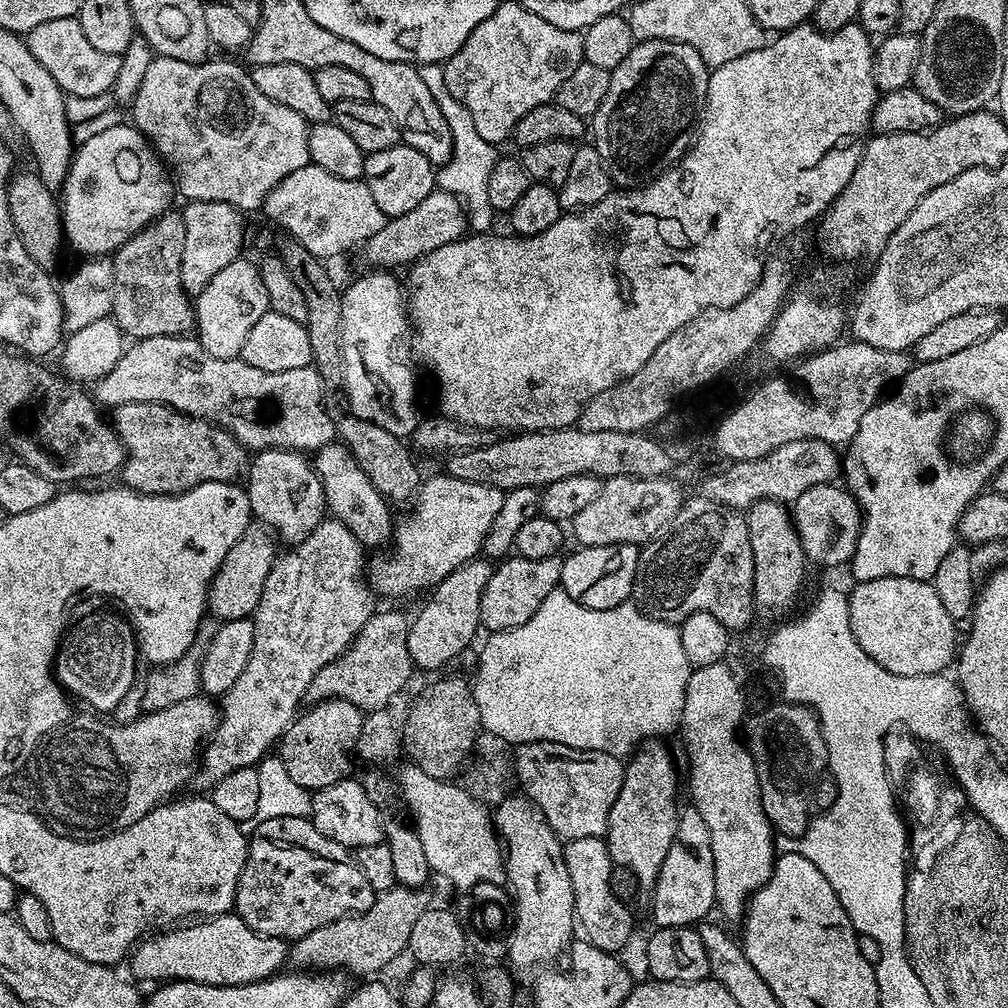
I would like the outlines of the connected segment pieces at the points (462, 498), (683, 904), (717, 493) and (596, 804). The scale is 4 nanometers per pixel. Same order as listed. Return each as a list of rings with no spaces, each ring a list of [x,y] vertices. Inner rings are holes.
[[[441,474],[441,476],[432,476],[423,481],[420,485],[419,492],[416,493],[414,499],[411,501],[410,507],[412,512],[408,512],[400,521],[395,521],[394,524],[394,539],[391,541],[392,549],[389,552],[380,552],[376,557],[369,559],[366,564],[366,579],[368,581],[369,588],[372,589],[373,593],[377,597],[380,596],[412,596],[415,592],[425,590],[431,590],[436,585],[441,584],[447,576],[450,575],[454,570],[458,570],[458,566],[467,564],[469,560],[477,559],[481,555],[484,539],[486,538],[486,530],[490,530],[490,522],[494,522],[495,516],[498,514],[498,510],[502,507],[504,501],[505,489],[495,488],[489,484],[479,484],[478,482],[470,482],[469,480],[463,480],[462,478],[454,478],[447,474]]]
[[[691,806],[685,808],[685,812],[683,809],[679,813],[676,837],[670,850],[666,850],[660,873],[656,875],[656,885],[650,889],[653,925],[662,928],[695,925],[707,917],[704,915],[708,911],[713,911],[716,903],[714,850],[710,850],[710,830],[706,822],[702,822],[702,814],[698,814]]]
[[[821,440],[786,442],[770,454],[753,460],[738,460],[729,463],[728,471],[721,476],[709,476],[706,481],[707,499],[723,504],[733,510],[747,510],[760,500],[779,500],[785,506],[795,500],[810,486],[833,483],[842,472],[842,456],[833,445]]]
[[[530,742],[517,744],[514,748],[514,778],[520,783],[519,791],[531,800],[544,816],[544,820],[554,830],[561,841],[574,838],[603,837],[608,831],[610,806],[622,786],[624,764],[621,757],[611,756],[598,750],[578,750],[574,746],[562,746],[558,742]]]

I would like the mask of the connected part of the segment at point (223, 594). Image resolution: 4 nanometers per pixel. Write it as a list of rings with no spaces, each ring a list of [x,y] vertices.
[[[252,522],[242,538],[238,538],[238,542],[230,546],[230,554],[222,558],[222,566],[218,566],[215,578],[208,585],[206,608],[215,619],[221,622],[247,620],[256,611],[262,590],[266,586],[266,578],[278,559],[276,544],[278,545],[277,537],[269,529],[259,522]]]

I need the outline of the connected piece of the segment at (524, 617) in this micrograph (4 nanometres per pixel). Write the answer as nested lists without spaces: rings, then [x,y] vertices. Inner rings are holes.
[[[512,554],[499,561],[490,574],[490,582],[486,582],[486,590],[482,590],[480,599],[480,622],[489,633],[505,632],[514,626],[522,626],[522,622],[530,622],[534,610],[546,602],[546,594],[560,588],[562,559],[559,555],[541,560],[527,560]]]

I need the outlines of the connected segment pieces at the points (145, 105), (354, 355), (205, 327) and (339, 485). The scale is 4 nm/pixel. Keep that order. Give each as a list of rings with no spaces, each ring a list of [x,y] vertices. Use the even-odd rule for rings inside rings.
[[[156,56],[151,62],[150,66],[146,70],[146,75],[142,78],[142,84],[138,86],[138,94],[132,100],[130,105],[130,111],[132,111],[132,116],[130,112],[130,120],[135,127],[139,128],[140,132],[143,136],[145,136],[152,145],[153,148],[156,149],[157,153],[162,157],[165,165],[170,169],[170,175],[174,181],[174,188],[177,193],[180,192],[184,195],[183,199],[185,201],[189,200],[209,200],[210,202],[226,202],[230,206],[234,206],[235,208],[239,208],[241,212],[245,214],[251,214],[252,211],[263,209],[264,200],[270,194],[270,190],[274,186],[278,186],[278,182],[282,182],[282,178],[286,178],[286,174],[294,174],[294,170],[302,170],[302,166],[306,166],[310,162],[310,150],[308,149],[308,129],[310,127],[308,121],[302,118],[302,114],[298,114],[295,110],[290,110],[290,106],[282,106],[282,102],[274,102],[274,98],[266,98],[266,94],[262,94],[262,90],[258,90],[258,86],[254,86],[254,78],[252,77],[251,71],[243,63],[235,64],[232,61],[232,58],[224,58],[228,60],[215,60],[215,58],[209,58],[200,64],[191,64],[190,62],[178,61],[175,58],[166,58],[165,56]]]
[[[372,270],[369,271],[369,276],[362,276],[354,281],[348,289],[344,288],[341,298],[341,330],[340,330],[340,344],[341,344],[341,358],[342,366],[345,372],[344,390],[349,398],[349,406],[352,409],[353,415],[362,418],[366,422],[372,422],[374,426],[380,426],[382,430],[386,430],[392,436],[397,438],[411,437],[412,431],[416,428],[418,423],[418,415],[416,416],[416,380],[412,377],[412,368],[408,364],[403,364],[400,361],[400,335],[404,332],[404,324],[406,328],[406,304],[402,299],[402,284],[395,280],[393,273],[388,270]]]
[[[241,258],[230,262],[230,266],[222,266],[214,278],[202,290],[200,296],[195,297],[196,322],[195,335],[214,358],[234,360],[239,357],[242,346],[246,346],[246,338],[250,335],[250,329],[254,322],[262,318],[262,314],[270,311],[266,298],[266,286],[262,282],[262,274],[255,263],[247,258]]]
[[[333,442],[319,449],[314,456],[314,467],[324,487],[324,502],[327,511],[335,519],[342,521],[365,545],[380,544],[384,539],[385,541],[389,539],[389,501],[385,500],[381,492],[368,481],[362,466],[358,466],[358,462],[343,443]]]

